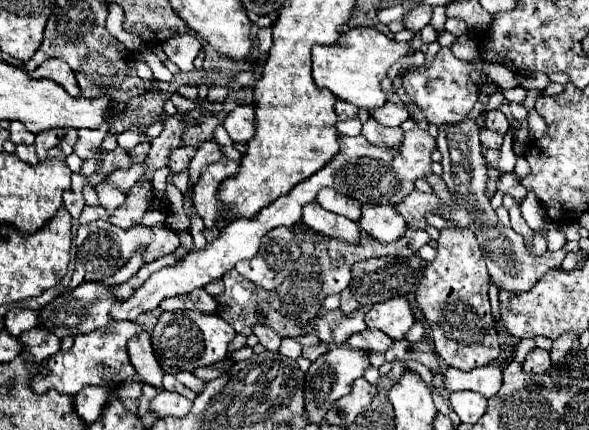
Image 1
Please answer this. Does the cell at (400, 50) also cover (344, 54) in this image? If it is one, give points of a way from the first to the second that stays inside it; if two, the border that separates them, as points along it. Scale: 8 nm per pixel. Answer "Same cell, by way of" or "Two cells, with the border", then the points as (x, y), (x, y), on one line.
Same cell, by way of (372, 55)

